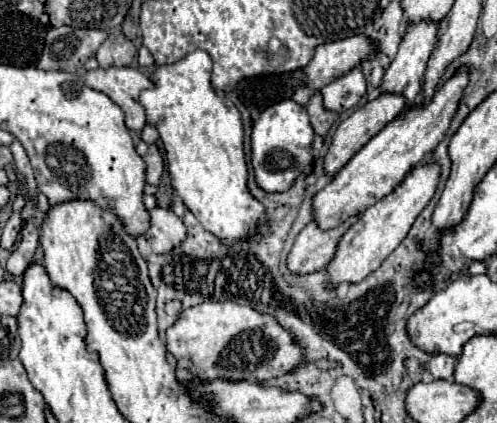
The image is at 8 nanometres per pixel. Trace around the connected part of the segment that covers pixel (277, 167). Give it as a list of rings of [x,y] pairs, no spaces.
[[[281,100],[261,112],[261,116],[253,122],[251,134],[251,166],[257,186],[265,192],[287,190],[313,160],[313,136],[315,132],[309,124],[307,110],[295,100]]]

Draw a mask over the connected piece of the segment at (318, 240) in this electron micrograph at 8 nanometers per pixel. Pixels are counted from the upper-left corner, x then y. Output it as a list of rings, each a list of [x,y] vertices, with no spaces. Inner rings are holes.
[[[357,216],[347,218],[333,230],[319,230],[315,222],[309,222],[293,242],[293,248],[287,254],[287,268],[293,274],[311,274],[327,266],[335,254],[339,238],[349,230]]]

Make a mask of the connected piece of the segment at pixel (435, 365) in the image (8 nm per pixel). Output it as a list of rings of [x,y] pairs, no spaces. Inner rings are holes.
[[[435,354],[427,364],[425,370],[435,378],[435,380],[451,380],[453,370],[455,370],[455,358],[447,354]]]

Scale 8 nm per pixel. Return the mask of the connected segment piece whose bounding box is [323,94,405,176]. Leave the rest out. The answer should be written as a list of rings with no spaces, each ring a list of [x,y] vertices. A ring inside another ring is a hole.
[[[381,94],[379,98],[367,102],[363,108],[357,108],[347,120],[343,120],[335,134],[333,134],[333,142],[327,150],[327,156],[325,156],[325,162],[323,162],[323,170],[327,176],[335,176],[361,148],[363,144],[367,144],[373,136],[377,136],[391,120],[395,120],[399,116],[399,112],[403,110],[405,106],[405,98],[403,96],[395,96],[395,94]]]

